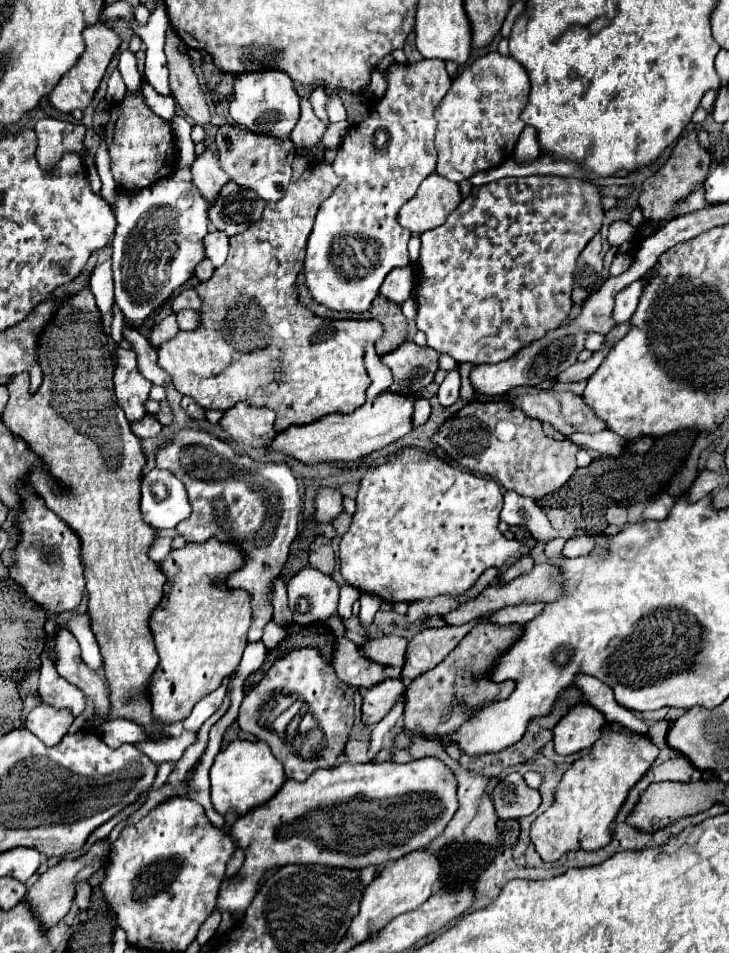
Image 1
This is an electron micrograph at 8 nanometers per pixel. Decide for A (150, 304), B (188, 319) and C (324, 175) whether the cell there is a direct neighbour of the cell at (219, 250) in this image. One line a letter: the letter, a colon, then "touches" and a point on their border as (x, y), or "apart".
A: touches (203, 244)
B: apart
C: touches (227, 253)

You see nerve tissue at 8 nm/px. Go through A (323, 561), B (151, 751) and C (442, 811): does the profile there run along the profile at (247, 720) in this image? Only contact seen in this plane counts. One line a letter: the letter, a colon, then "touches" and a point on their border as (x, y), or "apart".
A: apart
B: apart
C: touches (313, 772)

